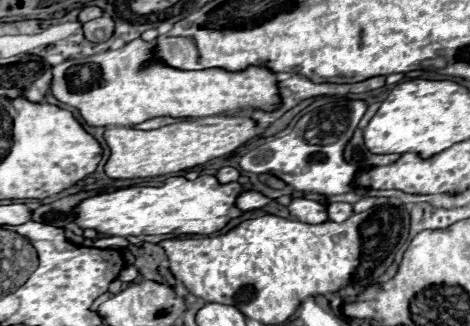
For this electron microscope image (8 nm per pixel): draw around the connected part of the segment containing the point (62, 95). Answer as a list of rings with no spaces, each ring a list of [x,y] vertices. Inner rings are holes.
[[[138,38],[124,44],[120,50],[66,60],[52,66],[50,92],[58,102],[80,110],[88,126],[136,126],[156,116],[202,118],[230,110],[274,110],[280,104],[276,78],[266,68],[248,66],[240,72],[222,68],[178,70],[154,58],[154,52],[154,42]]]

